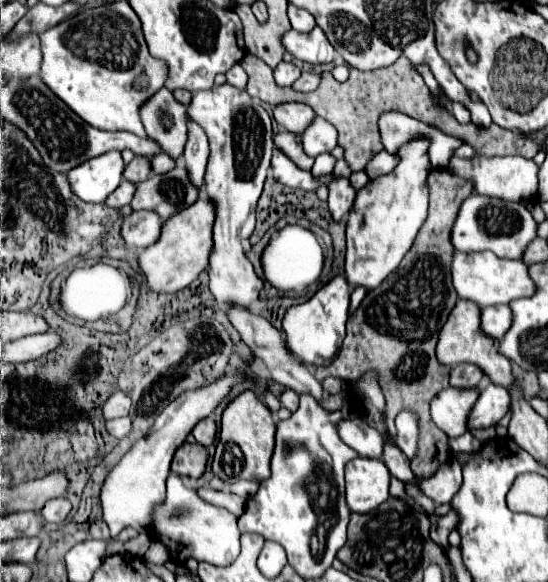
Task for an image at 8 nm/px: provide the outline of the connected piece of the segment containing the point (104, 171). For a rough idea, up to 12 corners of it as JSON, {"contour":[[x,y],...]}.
{"contour":[[121,151],[67,173],[73,193],[103,203],[121,183]]}

